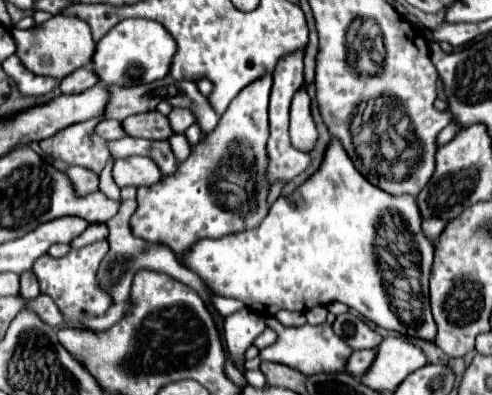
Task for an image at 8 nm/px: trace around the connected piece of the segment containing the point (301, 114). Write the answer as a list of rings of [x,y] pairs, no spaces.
[[[298,89],[290,107],[290,141],[300,151],[312,151],[318,141],[318,131],[310,111],[310,97],[306,89]]]

